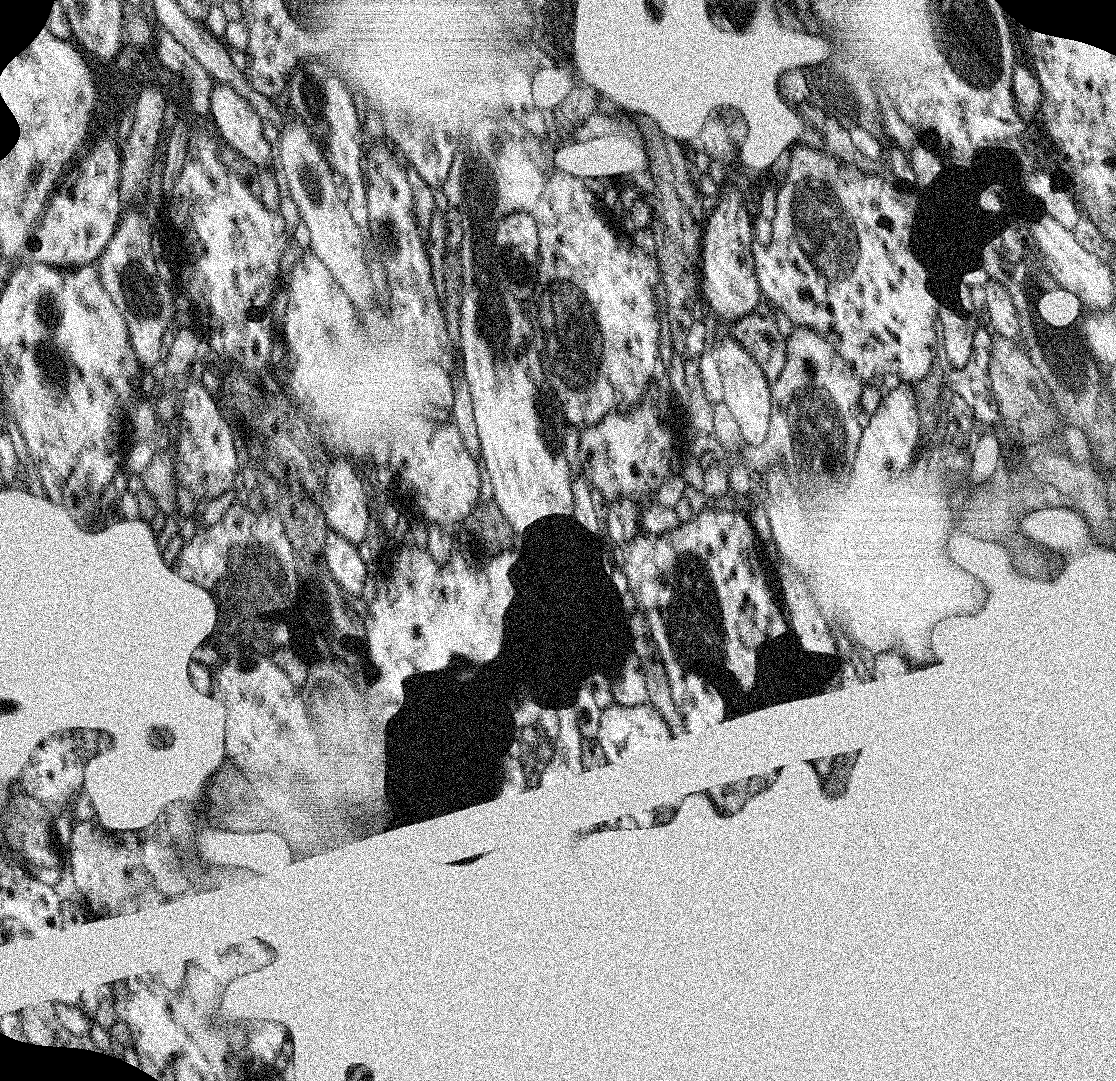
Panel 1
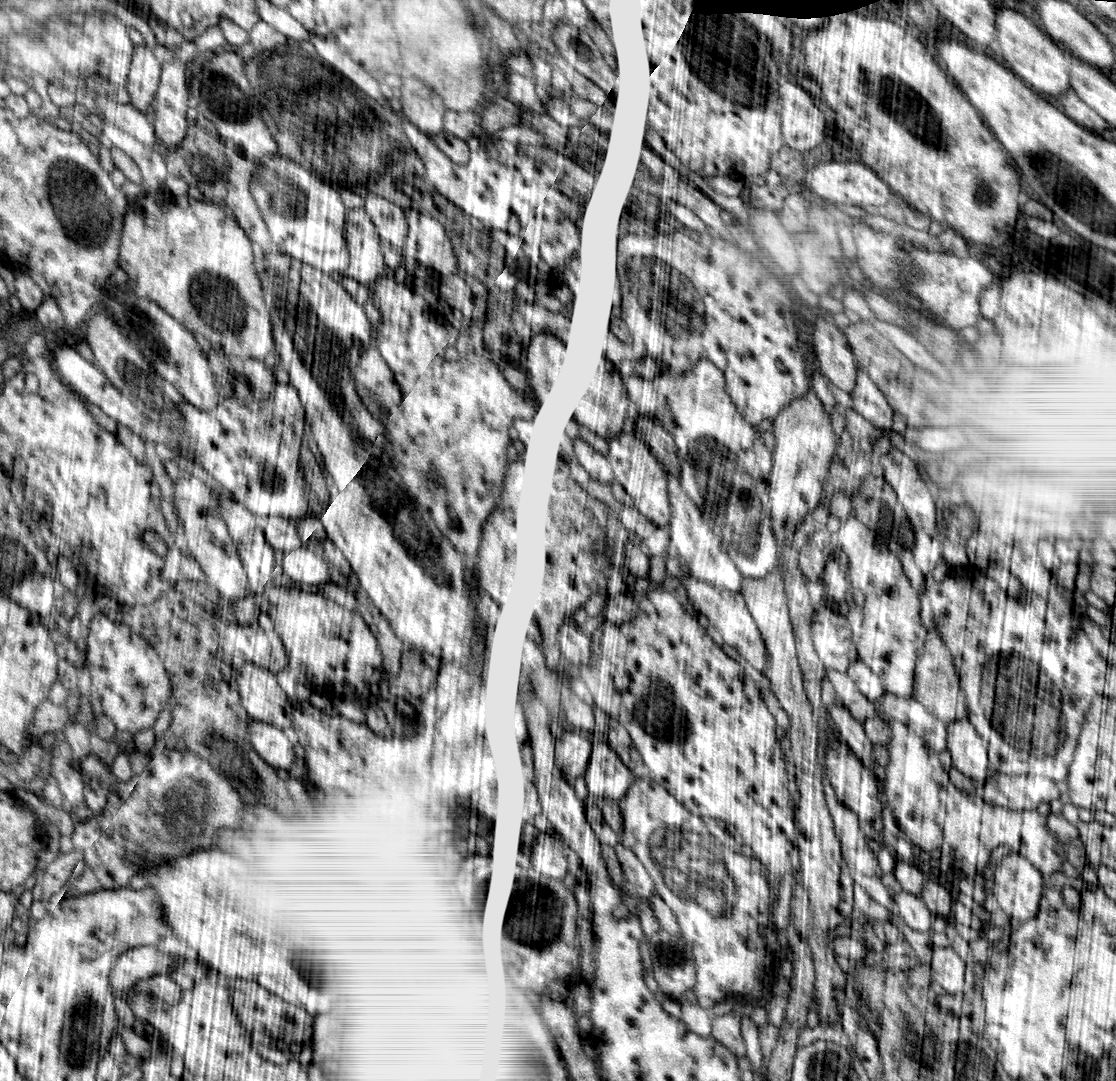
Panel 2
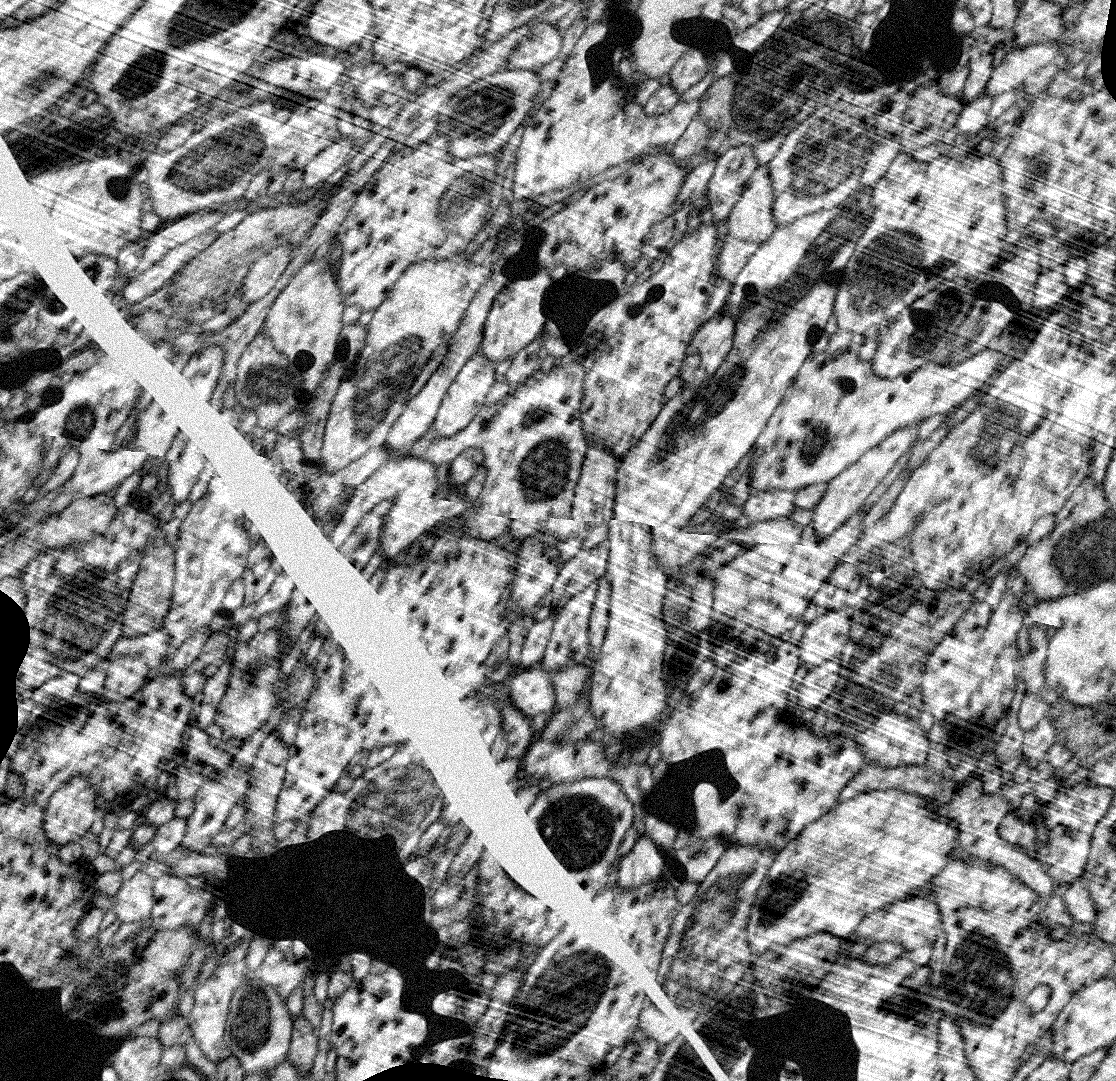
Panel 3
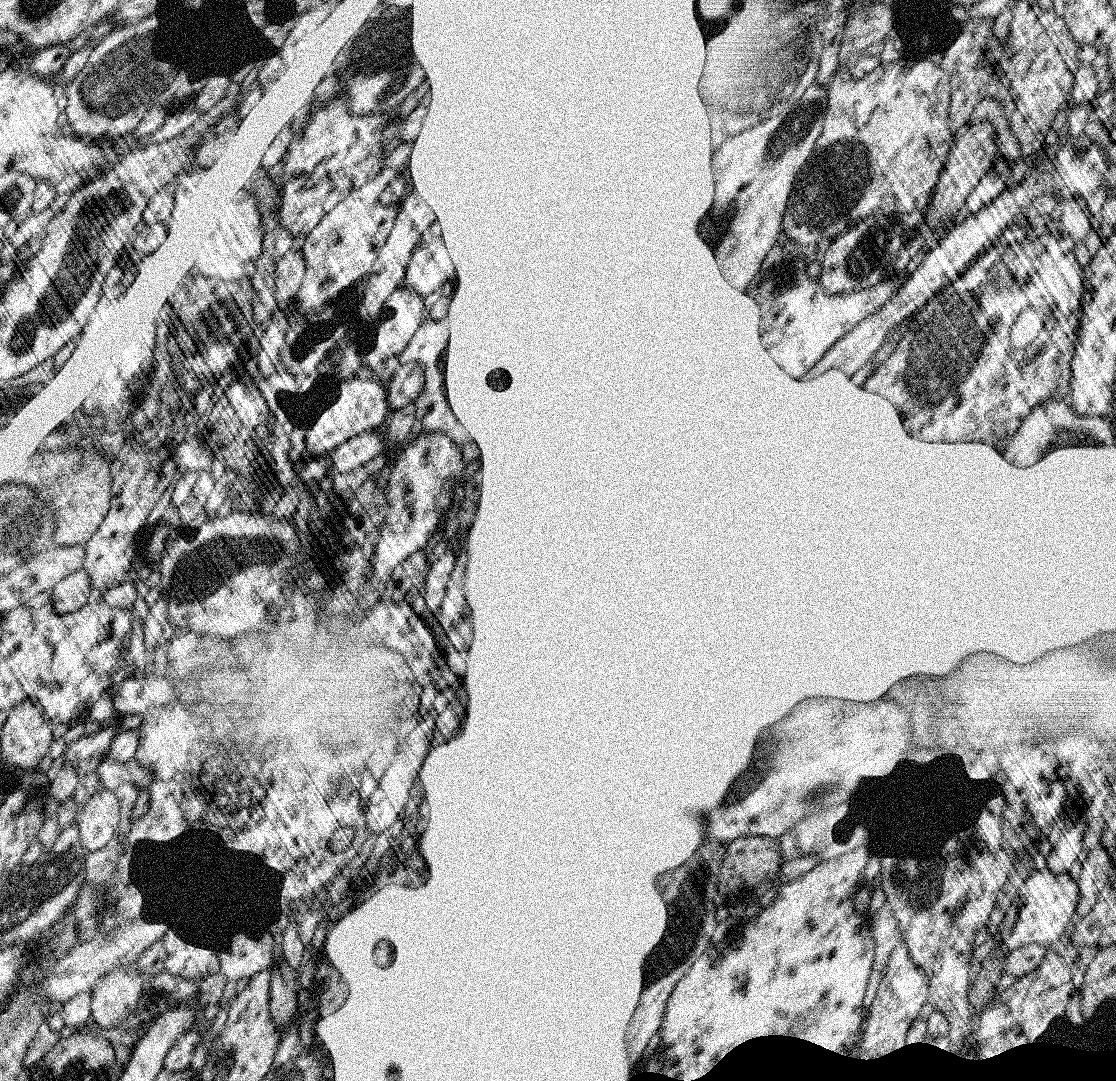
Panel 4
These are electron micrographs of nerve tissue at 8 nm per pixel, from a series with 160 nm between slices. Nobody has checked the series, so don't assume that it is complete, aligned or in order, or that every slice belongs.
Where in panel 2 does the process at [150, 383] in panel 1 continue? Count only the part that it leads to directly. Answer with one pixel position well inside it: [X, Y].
[0, 557]

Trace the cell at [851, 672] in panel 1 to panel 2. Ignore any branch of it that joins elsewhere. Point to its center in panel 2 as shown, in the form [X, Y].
[852, 734]

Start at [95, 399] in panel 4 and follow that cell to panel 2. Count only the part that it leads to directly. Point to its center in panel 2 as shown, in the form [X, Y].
[912, 492]

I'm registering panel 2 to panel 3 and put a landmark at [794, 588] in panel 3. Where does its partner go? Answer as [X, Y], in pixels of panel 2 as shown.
[298, 645]

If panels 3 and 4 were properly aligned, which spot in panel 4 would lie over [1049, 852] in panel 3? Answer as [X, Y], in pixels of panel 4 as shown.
[979, 741]

